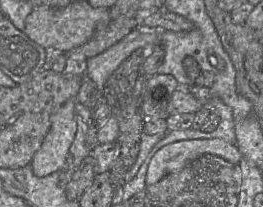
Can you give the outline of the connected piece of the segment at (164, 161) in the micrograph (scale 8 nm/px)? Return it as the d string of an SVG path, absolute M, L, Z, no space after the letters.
M221 139L182 140L162 147L152 157L147 175L146 185L153 185L166 175L177 172L194 159L211 154L239 165L242 154L235 145Z

